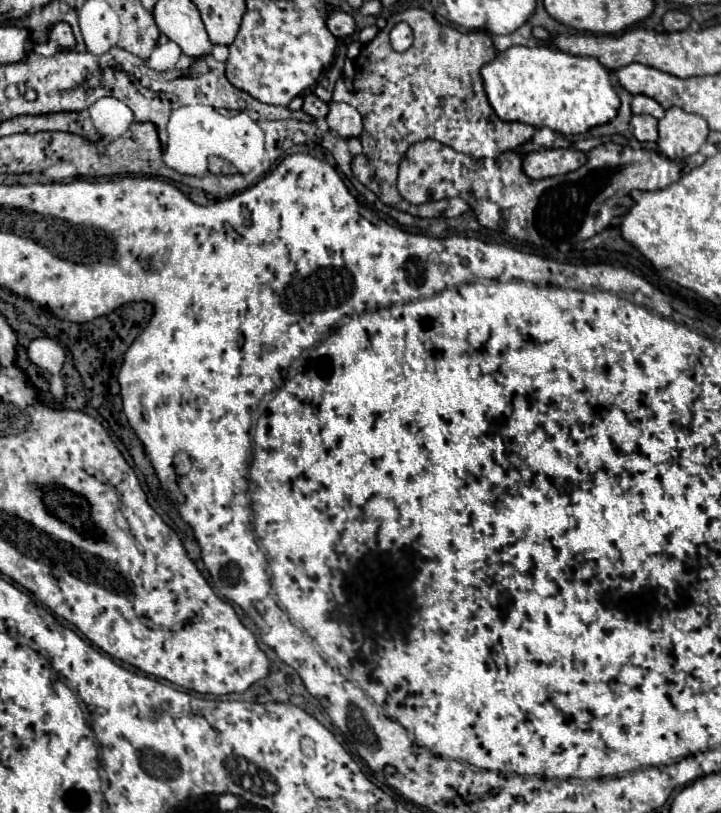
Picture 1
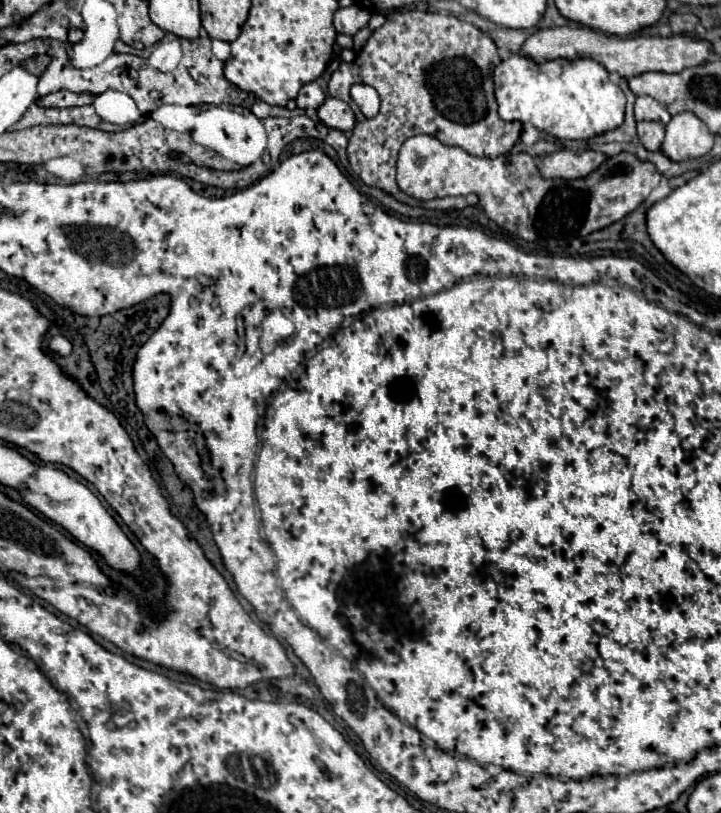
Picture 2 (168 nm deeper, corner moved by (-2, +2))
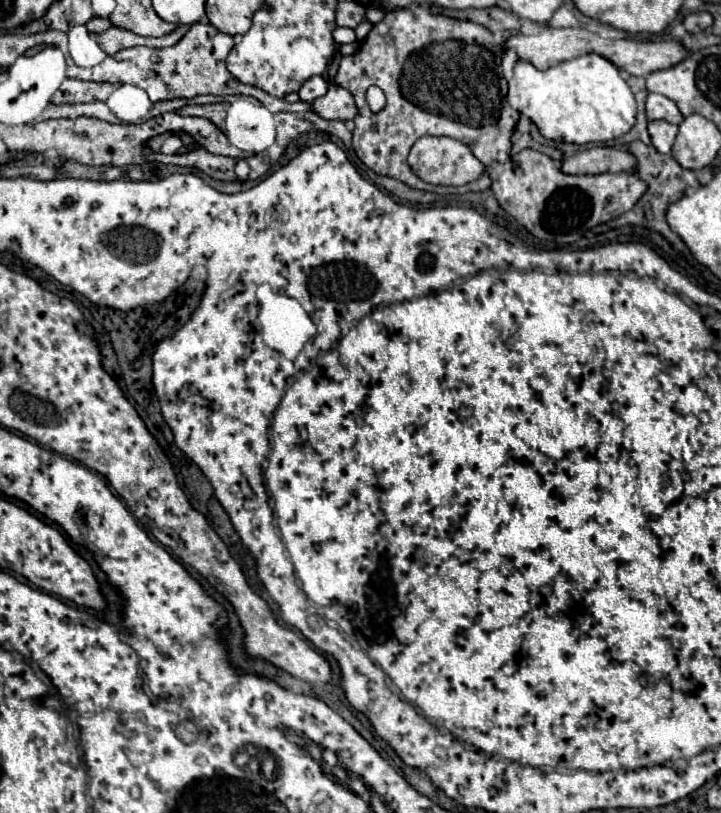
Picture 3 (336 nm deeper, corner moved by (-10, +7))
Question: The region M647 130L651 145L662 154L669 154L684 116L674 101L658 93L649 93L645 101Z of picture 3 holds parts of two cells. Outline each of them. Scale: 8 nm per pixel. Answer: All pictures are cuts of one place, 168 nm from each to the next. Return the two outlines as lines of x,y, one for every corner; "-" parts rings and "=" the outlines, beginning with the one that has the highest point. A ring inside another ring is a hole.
649,93
645,101
645,115
647,122
663,120
677,126
684,120
677,104
672,99
658,93
=
655,120
647,122
647,130
652,139
651,145
662,154
669,154
674,145
679,126
669,121

